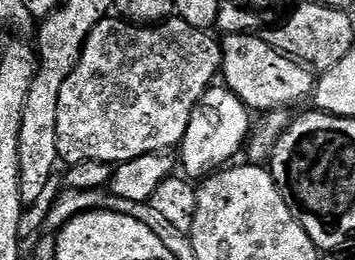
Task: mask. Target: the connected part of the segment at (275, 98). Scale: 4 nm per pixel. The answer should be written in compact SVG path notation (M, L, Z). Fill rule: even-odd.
M249 33L246 35L226 35L222 39L222 79L229 91L233 91L244 104L248 106L249 112L282 111L292 109L295 103L300 103L304 98L311 96L316 89L317 76L313 68L296 62L281 51L275 51L266 40L259 34Z

